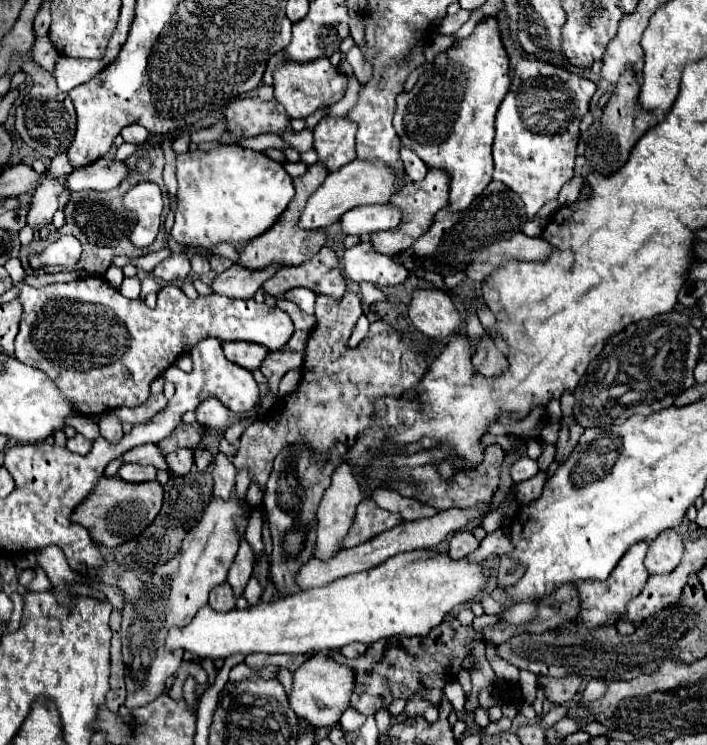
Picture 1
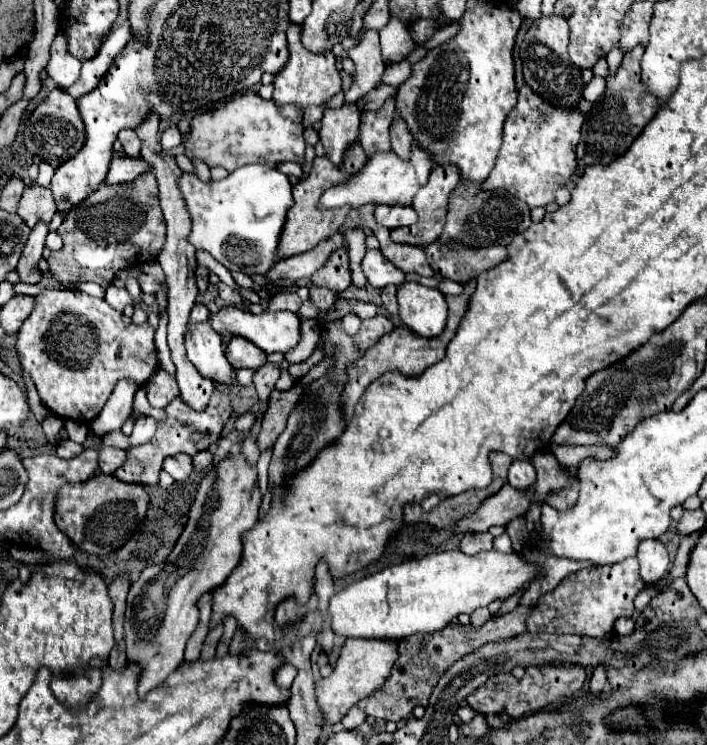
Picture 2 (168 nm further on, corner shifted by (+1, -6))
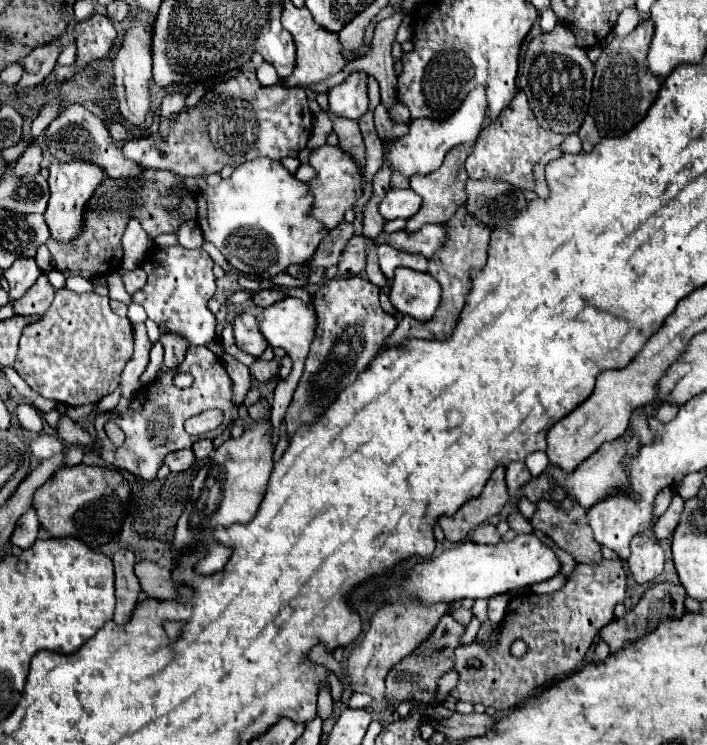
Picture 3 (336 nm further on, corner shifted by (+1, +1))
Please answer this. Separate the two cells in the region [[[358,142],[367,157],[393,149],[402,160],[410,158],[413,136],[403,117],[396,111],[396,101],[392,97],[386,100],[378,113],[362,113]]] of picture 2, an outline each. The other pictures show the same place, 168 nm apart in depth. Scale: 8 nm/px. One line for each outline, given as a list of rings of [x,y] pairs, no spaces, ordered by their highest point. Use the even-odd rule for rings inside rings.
[[[389,97],[378,113],[372,111],[362,113],[358,142],[365,149],[367,157],[373,156],[377,152],[391,150],[389,130],[395,111],[396,101]]]
[[[397,111],[394,112],[393,121],[389,130],[391,149],[400,156],[402,160],[410,158],[411,146],[414,143],[411,131]]]

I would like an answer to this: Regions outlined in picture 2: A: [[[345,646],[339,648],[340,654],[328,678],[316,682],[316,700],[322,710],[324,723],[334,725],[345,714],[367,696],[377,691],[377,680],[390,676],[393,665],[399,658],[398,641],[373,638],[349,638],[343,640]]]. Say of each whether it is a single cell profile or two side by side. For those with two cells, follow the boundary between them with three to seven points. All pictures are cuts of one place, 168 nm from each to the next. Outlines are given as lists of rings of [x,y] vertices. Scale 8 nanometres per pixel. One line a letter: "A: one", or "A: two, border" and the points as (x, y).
A: one

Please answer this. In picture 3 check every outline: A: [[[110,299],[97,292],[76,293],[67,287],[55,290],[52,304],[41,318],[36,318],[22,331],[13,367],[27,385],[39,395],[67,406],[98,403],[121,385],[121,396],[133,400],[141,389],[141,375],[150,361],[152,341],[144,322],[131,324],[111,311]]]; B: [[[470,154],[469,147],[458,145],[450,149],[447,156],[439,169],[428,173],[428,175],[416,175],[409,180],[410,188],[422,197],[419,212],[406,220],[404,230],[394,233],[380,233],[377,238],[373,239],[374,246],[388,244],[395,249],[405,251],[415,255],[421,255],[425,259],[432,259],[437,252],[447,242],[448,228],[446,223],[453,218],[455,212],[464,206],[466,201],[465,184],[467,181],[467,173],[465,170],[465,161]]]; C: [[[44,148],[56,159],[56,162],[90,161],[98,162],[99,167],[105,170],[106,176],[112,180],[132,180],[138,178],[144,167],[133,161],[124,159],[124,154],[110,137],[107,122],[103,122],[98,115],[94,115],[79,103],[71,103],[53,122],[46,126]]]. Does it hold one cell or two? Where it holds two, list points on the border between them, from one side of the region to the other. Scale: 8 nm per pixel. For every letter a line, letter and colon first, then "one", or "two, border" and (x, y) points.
A: two, border (132, 324), (133, 354), (125, 363), (119, 375), (120, 384)
B: two, border (445, 224), (428, 223), (412, 232), (404, 230)
C: one

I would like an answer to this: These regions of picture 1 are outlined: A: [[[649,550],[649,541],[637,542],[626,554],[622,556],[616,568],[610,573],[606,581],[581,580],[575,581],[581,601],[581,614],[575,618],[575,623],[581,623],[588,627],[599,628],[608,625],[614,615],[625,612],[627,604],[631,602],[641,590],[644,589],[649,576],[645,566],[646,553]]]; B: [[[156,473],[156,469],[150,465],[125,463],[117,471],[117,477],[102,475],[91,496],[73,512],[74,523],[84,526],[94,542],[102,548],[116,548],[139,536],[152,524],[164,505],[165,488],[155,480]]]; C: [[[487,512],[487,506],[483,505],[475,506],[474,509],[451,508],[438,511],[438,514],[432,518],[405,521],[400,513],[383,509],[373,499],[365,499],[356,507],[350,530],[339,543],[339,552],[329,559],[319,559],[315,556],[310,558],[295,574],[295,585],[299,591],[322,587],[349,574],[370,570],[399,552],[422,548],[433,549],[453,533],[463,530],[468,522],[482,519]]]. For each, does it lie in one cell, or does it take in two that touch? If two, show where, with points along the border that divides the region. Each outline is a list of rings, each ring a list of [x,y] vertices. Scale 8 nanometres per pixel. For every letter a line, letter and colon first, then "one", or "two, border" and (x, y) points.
A: one
B: two, border (117, 476), (122, 480), (131, 482), (154, 480)
C: two, border (405, 521), (384, 532), (377, 532), (366, 541), (357, 545), (339, 549)

